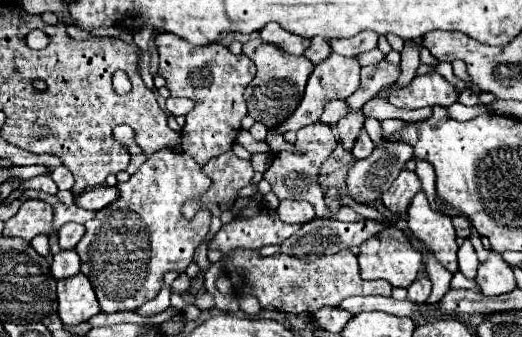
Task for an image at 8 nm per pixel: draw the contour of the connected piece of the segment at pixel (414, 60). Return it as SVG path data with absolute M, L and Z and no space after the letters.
M410 41L402 49L402 75L396 81L396 87L406 87L414 79L418 65L420 65L420 43Z

